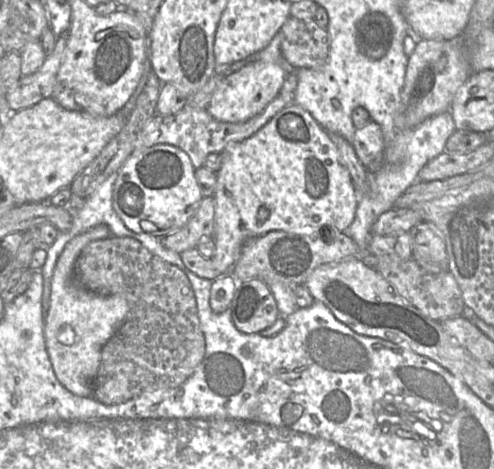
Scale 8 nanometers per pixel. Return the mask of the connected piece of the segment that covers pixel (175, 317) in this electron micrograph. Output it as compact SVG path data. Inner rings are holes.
M110 236L84 247L75 262L73 276L79 286L94 294L122 294L128 303L124 321L102 349L92 397L103 404L118 404L145 390L177 387L193 374L204 357L205 338L197 315L194 291L183 270L154 255L135 238Z

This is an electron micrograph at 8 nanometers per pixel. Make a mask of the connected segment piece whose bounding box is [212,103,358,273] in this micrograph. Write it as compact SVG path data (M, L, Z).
M296 103L276 113L251 137L229 145L222 152L214 191L215 253L213 265L229 272L243 243L273 230L337 230L344 232L354 220L358 194L341 162L330 134Z

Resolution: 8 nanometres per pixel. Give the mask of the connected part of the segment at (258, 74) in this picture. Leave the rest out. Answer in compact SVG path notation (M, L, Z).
M257 61L221 76L207 106L208 113L221 122L241 123L262 112L280 93L287 71L282 63Z

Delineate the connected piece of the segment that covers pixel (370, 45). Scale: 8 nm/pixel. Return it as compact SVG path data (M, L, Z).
M368 14L357 24L356 44L370 60L381 59L387 53L392 39L392 25L383 14Z

